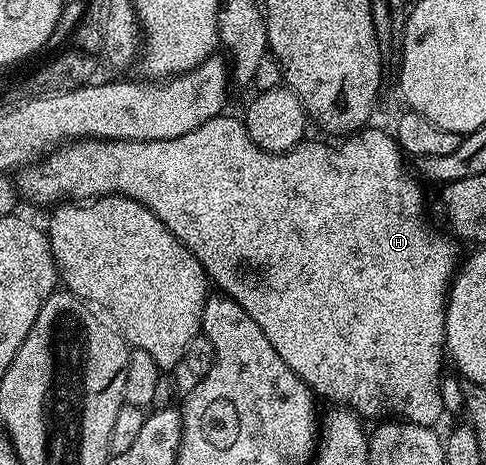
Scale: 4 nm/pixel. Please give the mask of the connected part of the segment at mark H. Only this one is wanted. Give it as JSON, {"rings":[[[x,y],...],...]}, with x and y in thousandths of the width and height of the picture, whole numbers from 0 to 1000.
{"rings":[[[451,249],[428,258],[420,267],[412,267],[412,275],[403,275],[395,284],[379,284],[379,292],[362,292],[354,301],[305,301],[302,305],[214,305],[208,301],[163,301],[142,310],[130,310],[117,323],[105,323],[93,342],[76,353],[64,353],[51,361],[39,363],[33,374],[33,406],[47,428],[53,426],[62,434],[72,434],[78,443],[109,445],[113,439],[134,437],[138,430],[191,430],[198,426],[220,426],[226,417],[245,417],[257,426],[280,430],[288,439],[296,439],[296,447],[311,452],[331,477],[342,484],[346,499],[354,499],[362,508],[362,516],[370,516],[370,525],[379,525],[379,533],[387,533],[387,542],[395,542],[395,551],[403,551],[403,559],[414,568],[424,585],[424,596],[434,609],[440,606],[451,615],[455,630],[463,639],[473,641],[486,654],[494,654],[494,662],[502,662],[502,671],[510,671],[510,680],[519,680],[519,688],[527,688],[527,697],[535,701],[543,714],[543,723],[551,723],[551,740],[560,740],[560,748],[568,748],[568,757],[576,766],[576,774],[584,774],[584,783],[593,783],[593,791],[601,791],[601,800],[609,800],[609,809],[617,819],[636,830],[640,841],[656,858],[673,856],[679,869],[693,869],[698,875],[728,884],[739,899],[759,903],[825,903],[844,908],[848,914],[868,914],[891,918],[897,910],[914,899],[914,884],[907,873],[905,834],[914,811],[909,796],[909,770],[914,778],[914,746],[918,742],[918,634],[926,628],[926,609],[934,602],[934,591],[947,570],[947,553],[942,555],[942,538],[932,529],[936,523],[928,518],[916,501],[899,503],[889,488],[877,480],[877,426],[868,419],[868,409],[860,402],[862,385],[858,381],[842,383],[835,366],[827,359],[831,333],[813,299],[802,297],[786,280],[761,280],[763,275],[747,275],[735,288],[722,288],[698,314],[669,314],[669,303],[636,305],[623,301],[611,314],[603,314],[599,323],[588,323],[580,331],[556,331],[547,323],[537,323],[521,301],[510,292],[506,282],[506,265],[496,252],[465,254],[467,249]]]}

